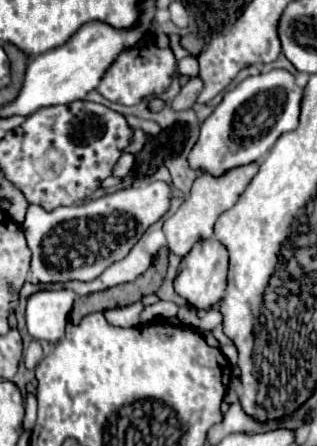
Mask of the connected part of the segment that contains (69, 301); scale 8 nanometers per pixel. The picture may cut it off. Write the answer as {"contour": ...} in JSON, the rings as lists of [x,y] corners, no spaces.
{"contour":[[[40,290],[26,300],[26,324],[34,340],[58,342],[64,336],[68,316],[74,304],[76,292],[62,290]]]}

